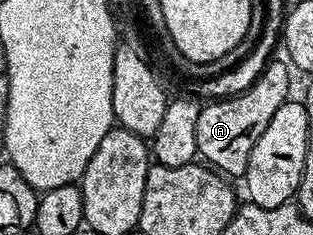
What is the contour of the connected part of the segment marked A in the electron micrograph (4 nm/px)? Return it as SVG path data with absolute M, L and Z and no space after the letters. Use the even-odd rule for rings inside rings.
M281 60L274 61L245 92L228 96L225 100L216 100L213 104L205 103L201 107L197 124L199 159L225 177L243 177L250 162L250 150L254 150L254 142L262 138L262 130L266 130L270 118L274 118L278 106L282 106L290 98L288 87L292 84L293 73L289 65Z

